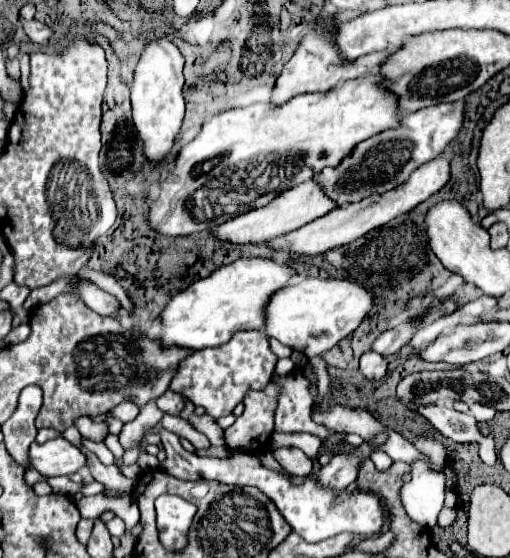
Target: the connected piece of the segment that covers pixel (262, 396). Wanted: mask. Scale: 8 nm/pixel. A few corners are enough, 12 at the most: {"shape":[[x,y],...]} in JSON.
{"shape":[[278,387],[244,397],[244,413],[224,430],[226,445],[246,453],[268,450]]}

